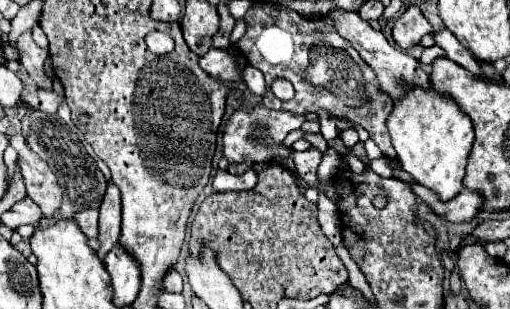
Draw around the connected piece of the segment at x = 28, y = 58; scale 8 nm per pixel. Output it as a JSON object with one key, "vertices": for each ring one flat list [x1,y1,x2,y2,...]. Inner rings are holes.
{"vertices":[[31,31,21,33,17,43,19,43,19,49,21,49,21,65,27,71,27,75,31,79,35,79,37,87,51,89,53,85,51,85,51,81,43,73,43,63,47,59,47,49,35,45,35,41,31,39]]}

